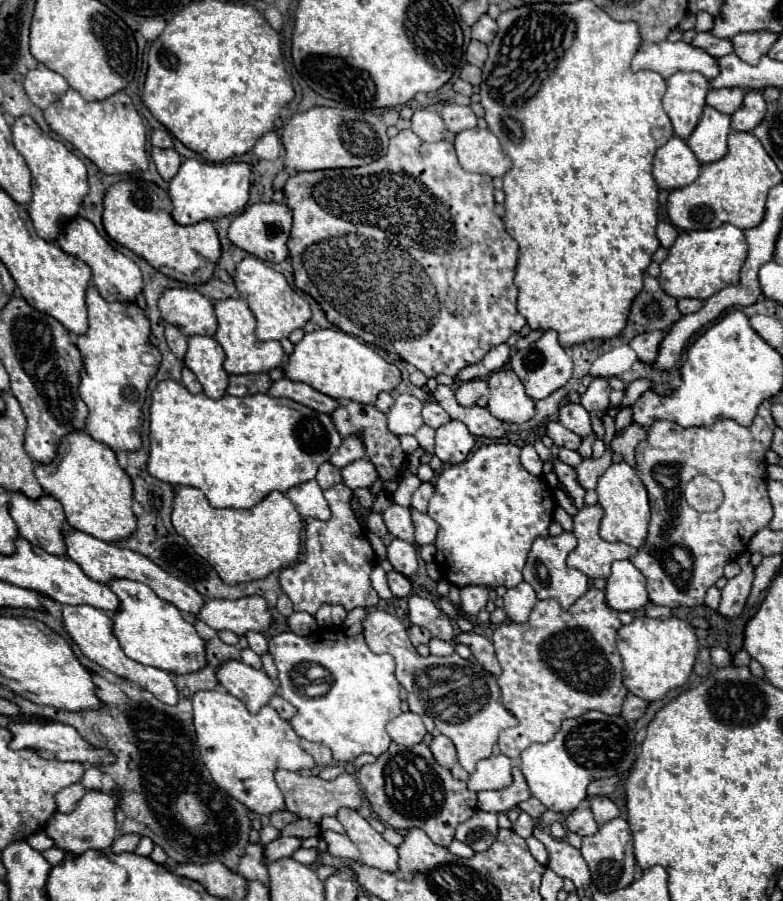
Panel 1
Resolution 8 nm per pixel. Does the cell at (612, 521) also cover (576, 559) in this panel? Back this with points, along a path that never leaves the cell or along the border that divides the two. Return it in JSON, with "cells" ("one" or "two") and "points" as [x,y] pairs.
{"cells":"two","points":[[598,504],[604,511],[600,522],[599,535],[608,542],[626,543],[629,547],[633,548],[633,551]]}

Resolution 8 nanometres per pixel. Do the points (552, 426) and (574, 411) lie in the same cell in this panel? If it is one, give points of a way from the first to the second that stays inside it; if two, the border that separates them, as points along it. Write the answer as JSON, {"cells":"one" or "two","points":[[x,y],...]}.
{"cells":"two","points":[[556,418],[563,427],[584,438]]}

